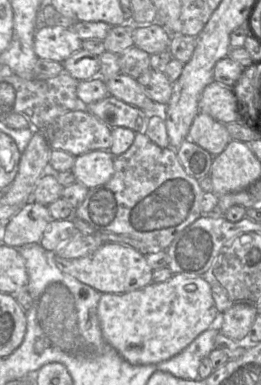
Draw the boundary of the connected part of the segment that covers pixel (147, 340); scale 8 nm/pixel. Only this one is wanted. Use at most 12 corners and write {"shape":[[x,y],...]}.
{"shape":[[210,277],[103,293],[103,338],[133,365],[179,354],[222,314]]}

